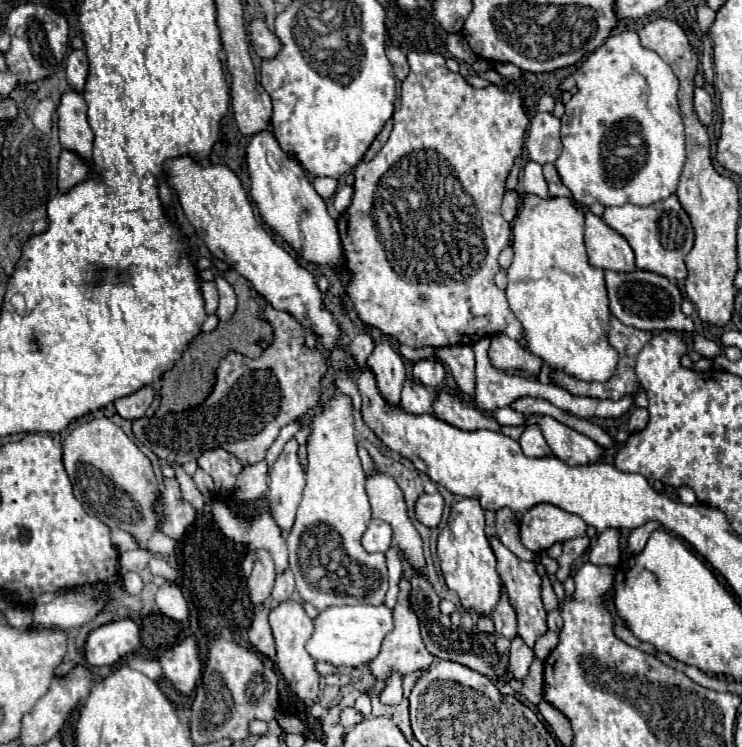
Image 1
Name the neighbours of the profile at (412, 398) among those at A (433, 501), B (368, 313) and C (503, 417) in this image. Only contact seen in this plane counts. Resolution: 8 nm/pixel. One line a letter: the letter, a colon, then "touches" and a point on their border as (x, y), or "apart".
A: apart
B: apart
C: apart

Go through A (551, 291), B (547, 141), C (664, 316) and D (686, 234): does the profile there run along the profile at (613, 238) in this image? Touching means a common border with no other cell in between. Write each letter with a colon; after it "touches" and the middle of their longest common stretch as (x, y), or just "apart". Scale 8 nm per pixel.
A: touches (585, 244)
B: apart
C: touches (619, 271)
D: touches (623, 238)

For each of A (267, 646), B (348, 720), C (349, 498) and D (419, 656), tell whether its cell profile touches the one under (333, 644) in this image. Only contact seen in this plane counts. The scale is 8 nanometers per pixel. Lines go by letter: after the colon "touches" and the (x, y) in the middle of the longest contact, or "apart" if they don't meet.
A: apart
B: apart
C: touches (352, 605)
D: touches (385, 637)

